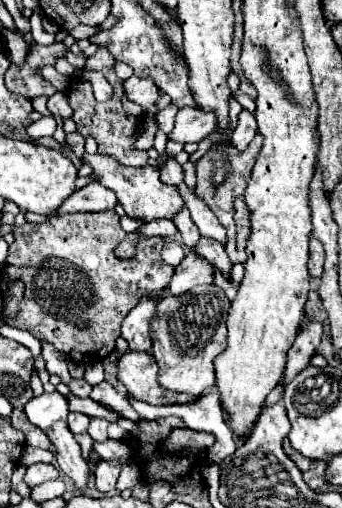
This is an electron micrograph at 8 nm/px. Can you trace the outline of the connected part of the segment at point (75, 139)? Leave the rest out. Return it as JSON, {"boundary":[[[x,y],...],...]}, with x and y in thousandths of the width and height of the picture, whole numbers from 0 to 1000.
{"boundary":[[[234,258],[199,262],[199,266],[193,266],[193,281],[216,293],[222,309],[240,309],[240,301],[246,301],[246,270],[234,266]]]}

